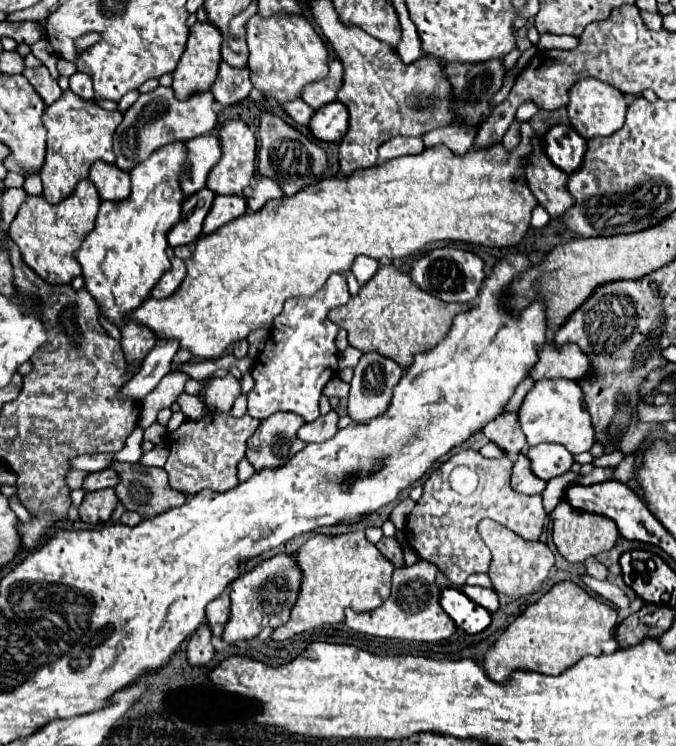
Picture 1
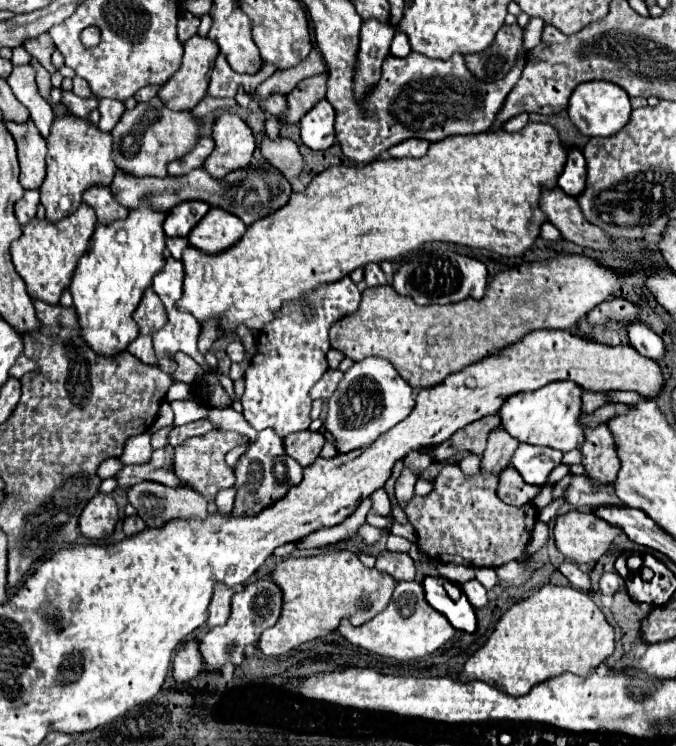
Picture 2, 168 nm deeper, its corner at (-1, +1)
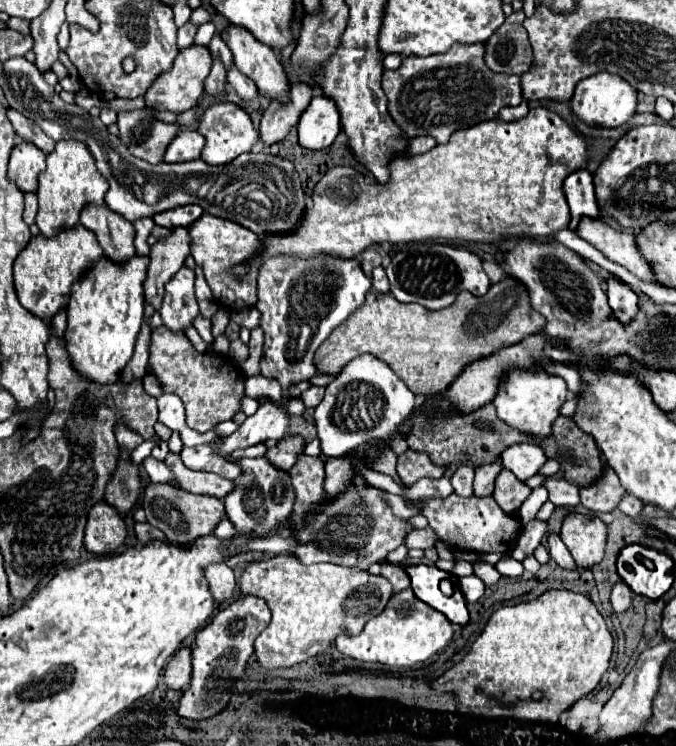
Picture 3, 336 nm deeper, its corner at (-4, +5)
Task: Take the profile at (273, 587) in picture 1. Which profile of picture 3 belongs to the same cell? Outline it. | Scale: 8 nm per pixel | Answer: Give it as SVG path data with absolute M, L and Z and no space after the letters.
M239 596L233 604L221 610L205 628L197 632L191 648L193 676L189 688L183 692L179 700L177 716L187 720L207 720L227 708L233 692L229 690L233 686L231 680L241 678L247 660L253 654L253 642L269 624L269 620L271 620L271 610L263 598Z

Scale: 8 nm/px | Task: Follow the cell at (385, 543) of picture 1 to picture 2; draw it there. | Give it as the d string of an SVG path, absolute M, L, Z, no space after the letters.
M390 550L380 552L376 556L376 568L382 572L388 572L396 582L414 580L414 576L416 576L414 560L402 552L390 552Z

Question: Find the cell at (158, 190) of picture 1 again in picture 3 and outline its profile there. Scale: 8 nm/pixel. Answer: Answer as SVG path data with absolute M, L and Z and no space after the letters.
M133 256L125 264L101 258L87 270L87 274L83 274L83 280L73 284L73 294L67 306L65 348L71 366L75 366L75 372L83 378L97 384L113 384L131 360L143 320L143 280L147 276L147 266L147 256Z

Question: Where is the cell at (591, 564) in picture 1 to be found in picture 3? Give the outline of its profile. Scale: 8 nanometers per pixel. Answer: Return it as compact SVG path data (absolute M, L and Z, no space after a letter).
M617 582L611 590L611 604L613 604L613 610L617 614L625 612L629 606L631 606L631 600L633 600L633 592L631 588L625 584L625 582Z

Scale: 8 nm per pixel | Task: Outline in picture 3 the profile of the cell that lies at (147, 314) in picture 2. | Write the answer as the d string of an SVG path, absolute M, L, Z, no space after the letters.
M173 228L169 236L157 240L151 248L151 268L147 268L145 280L145 300L159 310L163 300L163 286L171 280L171 276L185 264L189 256L189 228Z

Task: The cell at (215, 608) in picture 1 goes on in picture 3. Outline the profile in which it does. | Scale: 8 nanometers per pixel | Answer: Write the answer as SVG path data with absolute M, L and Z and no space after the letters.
M219 562L219 564L211 564L205 568L205 576L211 588L211 594L217 602L227 602L233 594L235 588L235 576L233 570L227 568L227 564Z

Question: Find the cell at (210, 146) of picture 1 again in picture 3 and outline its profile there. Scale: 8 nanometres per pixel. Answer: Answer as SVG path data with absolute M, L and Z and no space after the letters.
M181 130L175 140L167 146L167 152L163 156L165 162L187 162L187 160L197 160L201 150L203 150L205 138L195 132L195 130Z

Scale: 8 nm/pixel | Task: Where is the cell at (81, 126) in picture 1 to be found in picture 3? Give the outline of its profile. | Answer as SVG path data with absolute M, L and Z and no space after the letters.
M63 140L57 142L55 152L47 154L47 168L39 174L39 212L37 212L37 226L43 236L51 238L57 236L61 230L73 228L79 224L79 214L87 204L103 206L105 204L105 192L107 192L107 180L99 174L95 168L95 160L85 148L85 144L75 140Z

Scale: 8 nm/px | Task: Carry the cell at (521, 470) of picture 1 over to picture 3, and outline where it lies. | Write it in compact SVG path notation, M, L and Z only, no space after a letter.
M505 468L495 478L493 498L507 514L515 514L521 508L521 504L529 498L529 494L531 494L531 488L527 488L521 480L515 480L515 476Z

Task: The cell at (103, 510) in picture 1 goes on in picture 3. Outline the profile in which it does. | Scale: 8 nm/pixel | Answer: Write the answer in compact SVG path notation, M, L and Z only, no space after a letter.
M107 502L91 508L85 528L85 548L91 554L113 554L125 540L125 522Z

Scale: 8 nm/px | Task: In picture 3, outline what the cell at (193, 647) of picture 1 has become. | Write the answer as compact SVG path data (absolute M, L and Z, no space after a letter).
M179 648L165 666L163 682L173 690L185 690L191 680L191 650Z

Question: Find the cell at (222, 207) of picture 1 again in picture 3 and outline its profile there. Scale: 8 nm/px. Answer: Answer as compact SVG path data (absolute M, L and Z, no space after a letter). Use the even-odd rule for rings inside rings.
M203 214L195 222L195 226L191 224L189 234L193 238L191 256L203 268L215 302L219 306L235 308L235 310L255 306L257 304L257 270L259 270L259 264L263 262L261 260L261 252L263 252L261 238L255 236L251 230L235 224L235 222L219 220L215 216L211 216L211 214ZM247 264L249 264L251 270L247 270L245 274L235 276L231 272L231 268L247 266Z

